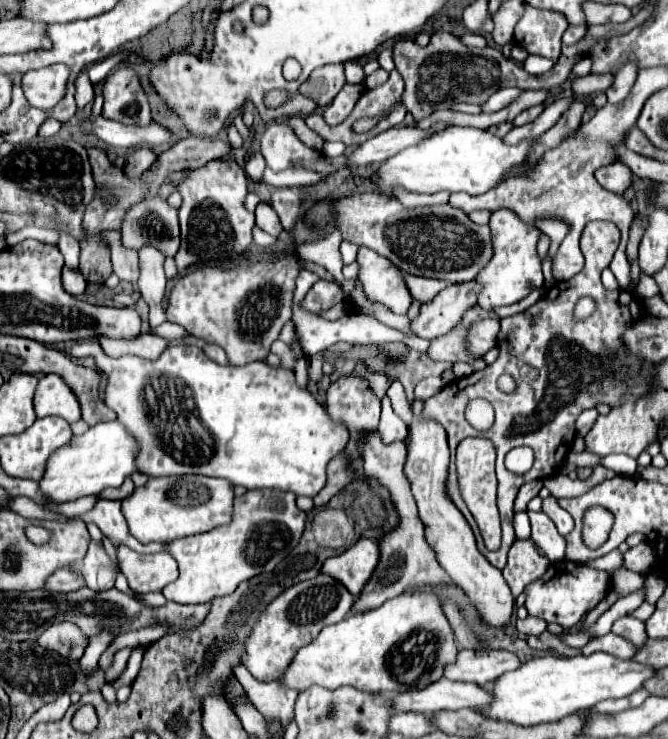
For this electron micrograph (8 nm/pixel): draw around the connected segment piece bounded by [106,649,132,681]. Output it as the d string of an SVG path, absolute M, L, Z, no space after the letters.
M122 649L122 651L118 651L118 653L116 653L112 667L106 671L106 681L114 681L114 679L124 671L126 661L128 661L128 657L130 657L130 653L132 653L130 649Z

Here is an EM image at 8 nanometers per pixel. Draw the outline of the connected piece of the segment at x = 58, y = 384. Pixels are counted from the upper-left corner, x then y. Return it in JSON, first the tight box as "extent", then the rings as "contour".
{"extent":[34,375,80,423],"contour":[[[44,375],[34,393],[34,411],[38,417],[58,415],[68,423],[80,419],[80,403],[58,375]]]}

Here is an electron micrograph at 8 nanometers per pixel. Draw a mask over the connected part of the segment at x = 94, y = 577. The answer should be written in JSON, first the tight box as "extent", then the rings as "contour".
{"extent":[82,541,114,591],"contour":[[[94,541],[90,543],[90,549],[82,561],[82,575],[86,585],[94,591],[108,591],[114,587],[114,563],[108,559],[106,551],[98,547]]]}

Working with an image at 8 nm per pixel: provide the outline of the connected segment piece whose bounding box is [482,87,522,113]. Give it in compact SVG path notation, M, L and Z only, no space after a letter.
M518 87L498 89L498 91L490 97L490 101L482 107L482 111L484 111L484 113L494 113L494 111L498 111L498 109L502 109L502 107L508 107L514 99L518 99L520 93L522 93L522 89L518 89Z

